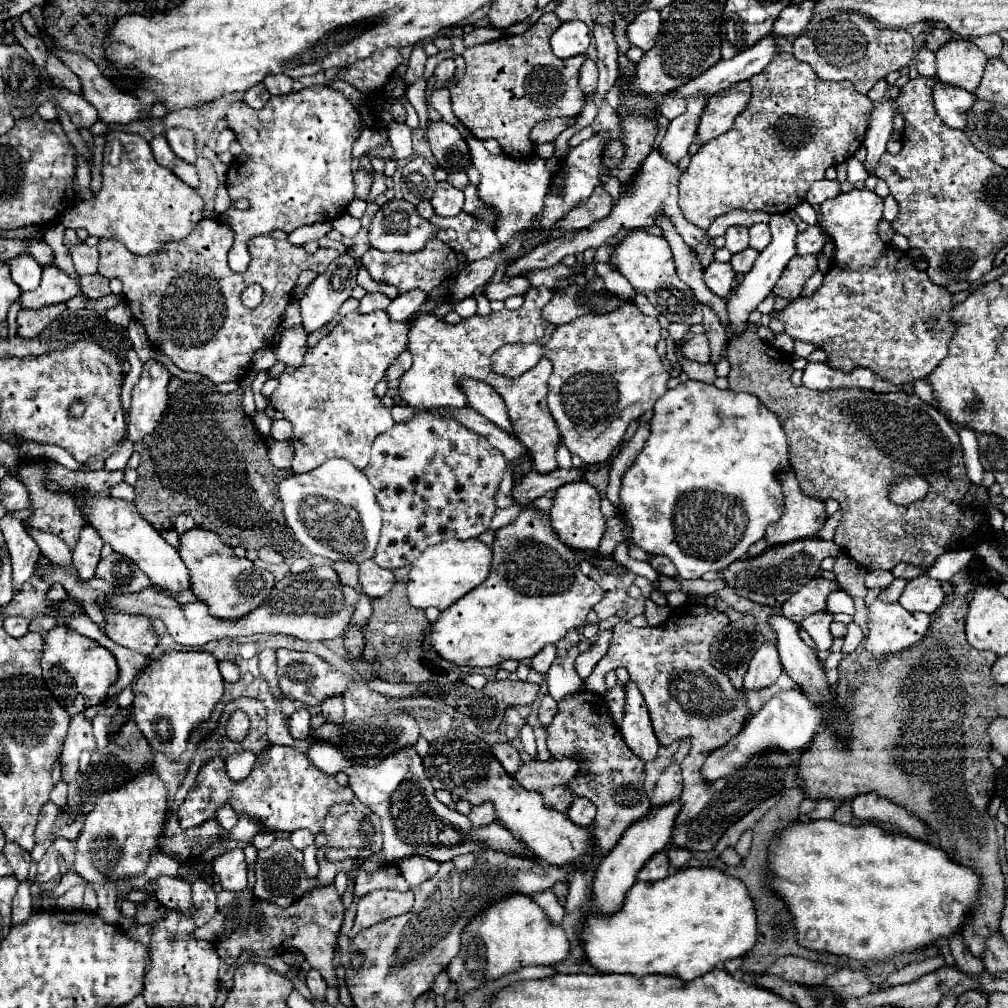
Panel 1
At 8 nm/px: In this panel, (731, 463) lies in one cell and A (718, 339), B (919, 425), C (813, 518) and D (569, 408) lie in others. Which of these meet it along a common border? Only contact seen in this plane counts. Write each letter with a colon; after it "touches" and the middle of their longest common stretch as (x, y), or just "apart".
A: apart
B: touches (771, 412)
C: touches (783, 499)
D: touches (659, 397)

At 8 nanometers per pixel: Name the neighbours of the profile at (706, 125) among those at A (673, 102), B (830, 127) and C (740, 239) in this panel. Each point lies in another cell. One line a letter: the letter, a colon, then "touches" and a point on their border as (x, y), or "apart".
A: apart
B: touches (736, 116)
C: apart

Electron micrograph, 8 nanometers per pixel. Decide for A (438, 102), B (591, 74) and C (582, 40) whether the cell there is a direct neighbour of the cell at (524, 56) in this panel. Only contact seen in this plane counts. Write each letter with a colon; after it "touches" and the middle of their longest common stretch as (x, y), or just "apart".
A: touches (451, 107)
B: touches (578, 78)
C: touches (553, 51)

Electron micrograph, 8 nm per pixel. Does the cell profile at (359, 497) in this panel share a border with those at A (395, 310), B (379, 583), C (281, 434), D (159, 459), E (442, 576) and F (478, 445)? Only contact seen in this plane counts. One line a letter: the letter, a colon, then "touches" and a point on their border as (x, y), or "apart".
A: apart
B: touches (365, 559)
C: apart
D: touches (283, 511)
E: apart
F: touches (379, 506)

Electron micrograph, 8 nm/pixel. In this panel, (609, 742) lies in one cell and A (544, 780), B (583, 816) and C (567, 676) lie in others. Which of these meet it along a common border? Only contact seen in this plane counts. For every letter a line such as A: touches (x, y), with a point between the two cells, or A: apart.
A: touches (574, 776)
B: touches (592, 803)
C: touches (570, 694)

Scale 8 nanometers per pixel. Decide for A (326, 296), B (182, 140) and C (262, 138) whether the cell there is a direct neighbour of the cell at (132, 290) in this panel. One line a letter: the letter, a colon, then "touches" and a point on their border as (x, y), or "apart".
A: touches (329, 263)
B: apart
C: touches (229, 226)

